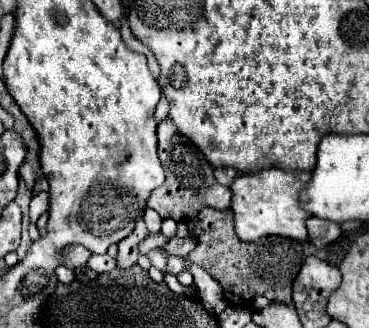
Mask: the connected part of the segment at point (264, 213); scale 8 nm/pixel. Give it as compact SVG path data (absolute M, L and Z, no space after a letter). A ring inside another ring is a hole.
M267 167L257 173L237 175L231 183L231 211L237 237L241 237L241 241L255 241L263 235L307 239L305 219L311 215L299 205L299 191L309 179L309 171L285 171L281 167Z

